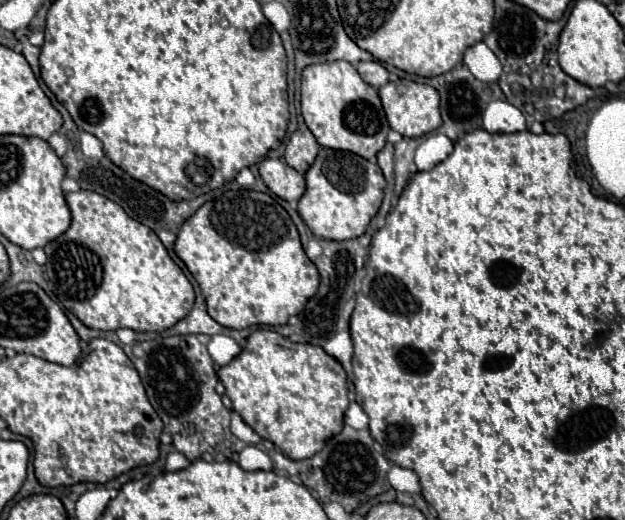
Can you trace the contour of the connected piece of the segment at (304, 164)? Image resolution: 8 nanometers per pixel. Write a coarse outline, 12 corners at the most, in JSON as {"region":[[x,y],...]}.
{"region":[[296,130],[288,140],[284,160],[304,174],[318,146],[312,132]]}

